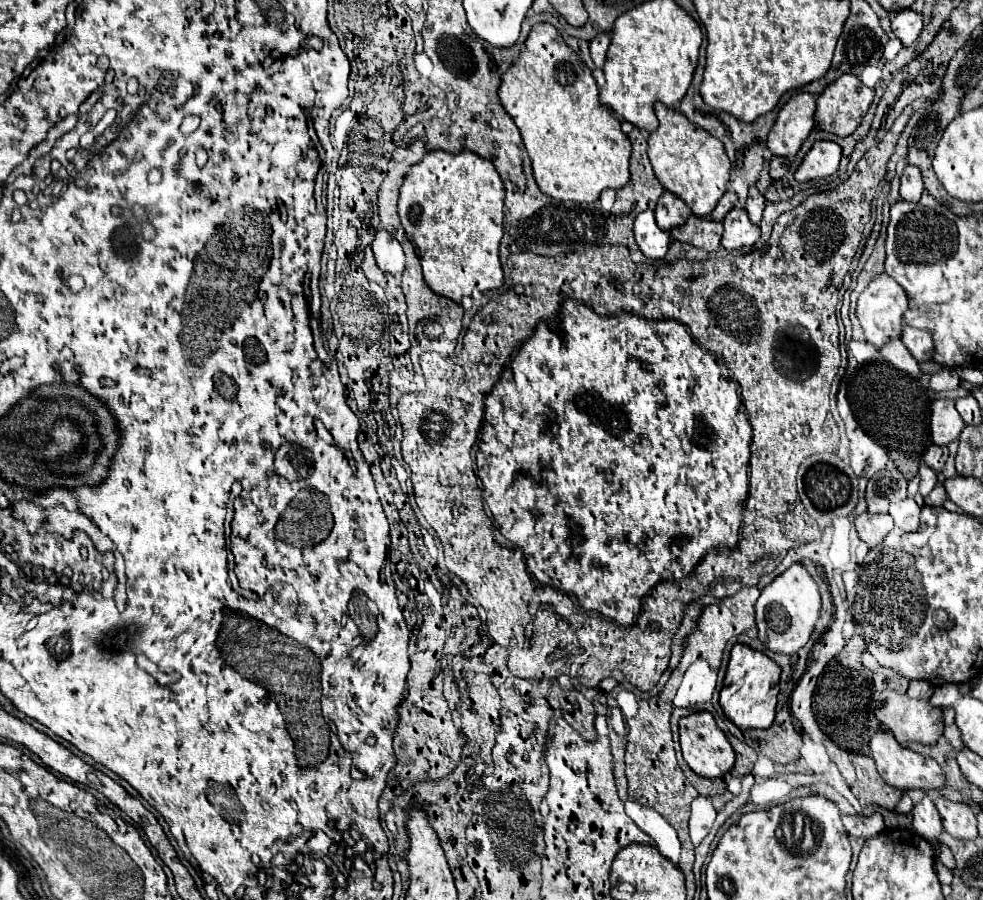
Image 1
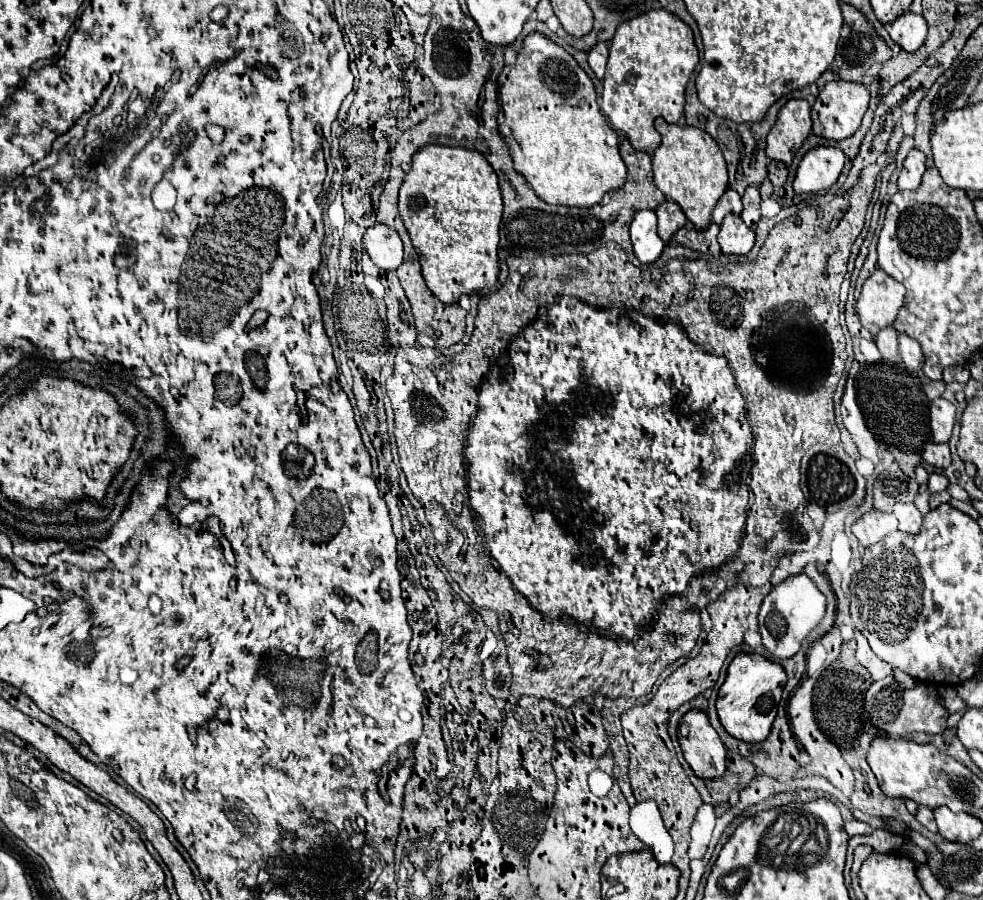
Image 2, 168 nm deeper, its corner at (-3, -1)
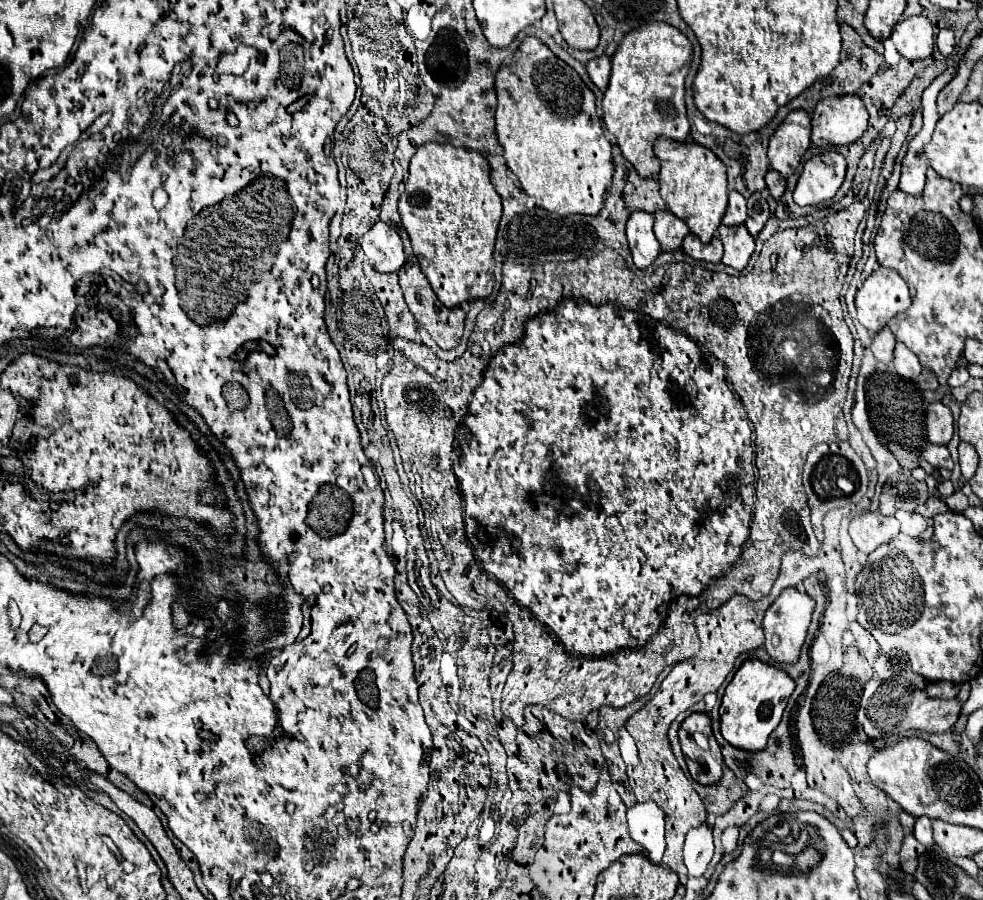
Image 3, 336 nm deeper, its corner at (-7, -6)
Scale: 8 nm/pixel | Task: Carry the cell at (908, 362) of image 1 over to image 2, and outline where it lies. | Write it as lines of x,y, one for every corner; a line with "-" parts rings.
891,326
885,328
885,330
881,330
875,336
875,344
877,344
881,356
887,362
893,362
893,364
899,364
901,362
901,356
899,356
899,350
897,350
897,332

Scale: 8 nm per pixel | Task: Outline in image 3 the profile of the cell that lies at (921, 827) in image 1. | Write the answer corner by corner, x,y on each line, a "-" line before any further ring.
919,817
915,821
915,829
913,829
913,837
923,843
925,847
931,847
933,841
933,829
931,829
931,819
929,817

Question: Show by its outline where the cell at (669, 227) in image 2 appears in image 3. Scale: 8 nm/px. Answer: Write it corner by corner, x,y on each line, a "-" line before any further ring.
655,211
655,237
661,243
661,251
675,251
689,235
689,227
671,211

